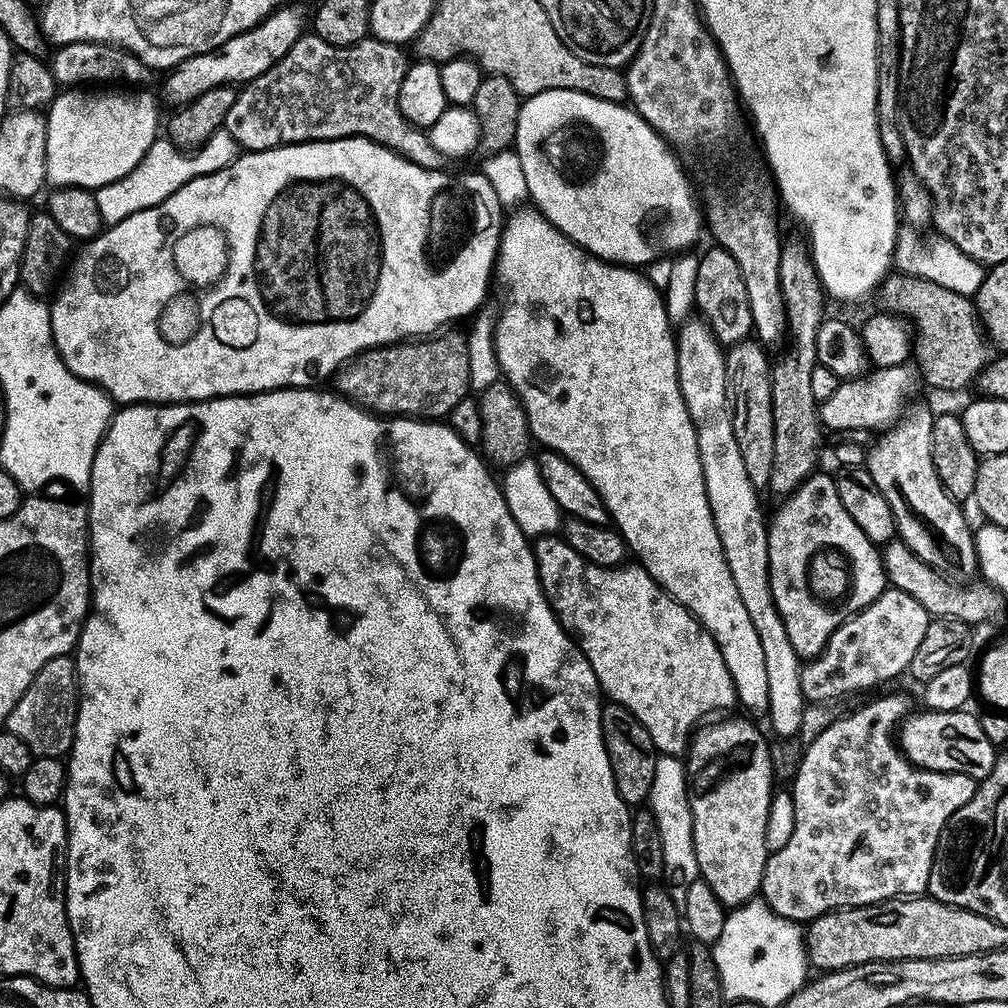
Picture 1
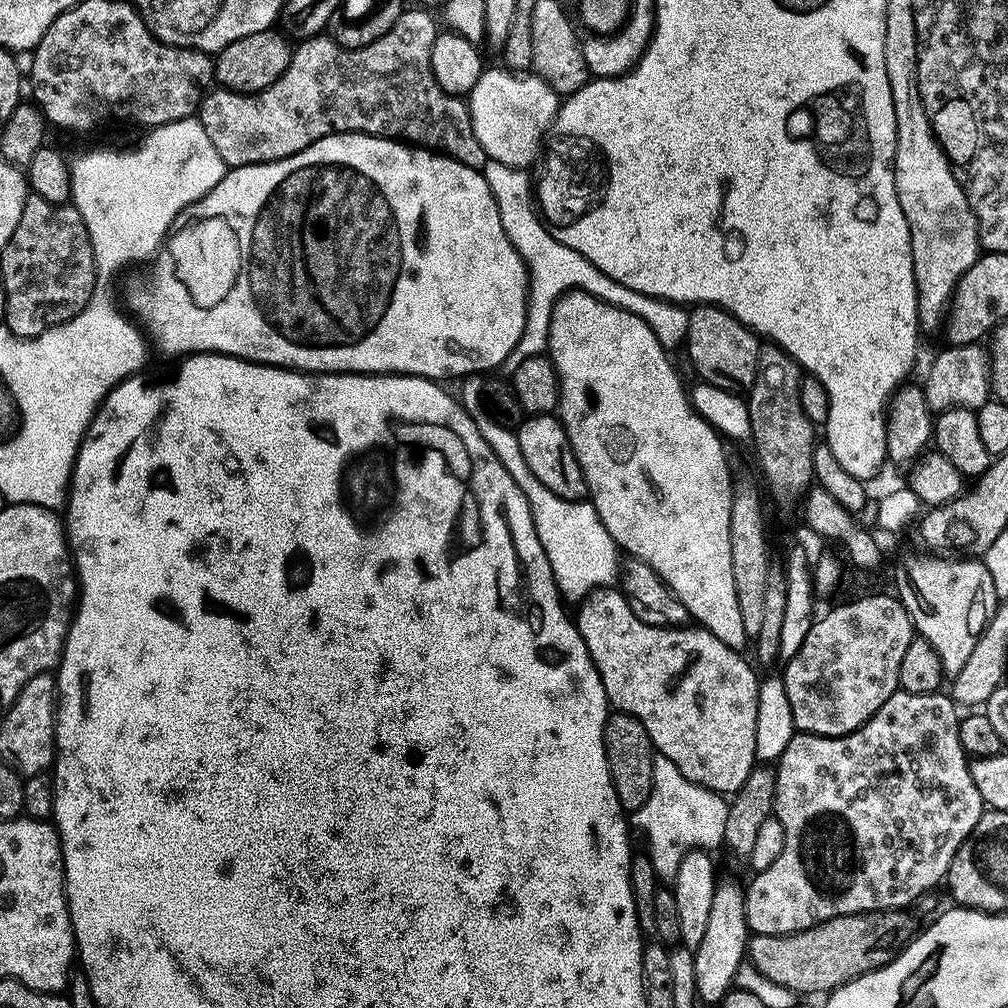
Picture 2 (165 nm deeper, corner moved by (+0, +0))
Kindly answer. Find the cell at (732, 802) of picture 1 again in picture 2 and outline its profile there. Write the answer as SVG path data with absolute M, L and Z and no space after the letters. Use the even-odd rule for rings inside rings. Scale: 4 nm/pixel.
M724 883L717 887L714 894L714 904L710 906L710 922L706 926L706 938L702 938L702 946L695 949L696 985L705 1005L708 1003L719 1006L728 993L733 991L740 969L745 967L750 939L748 919L745 917L745 895L743 887Z

